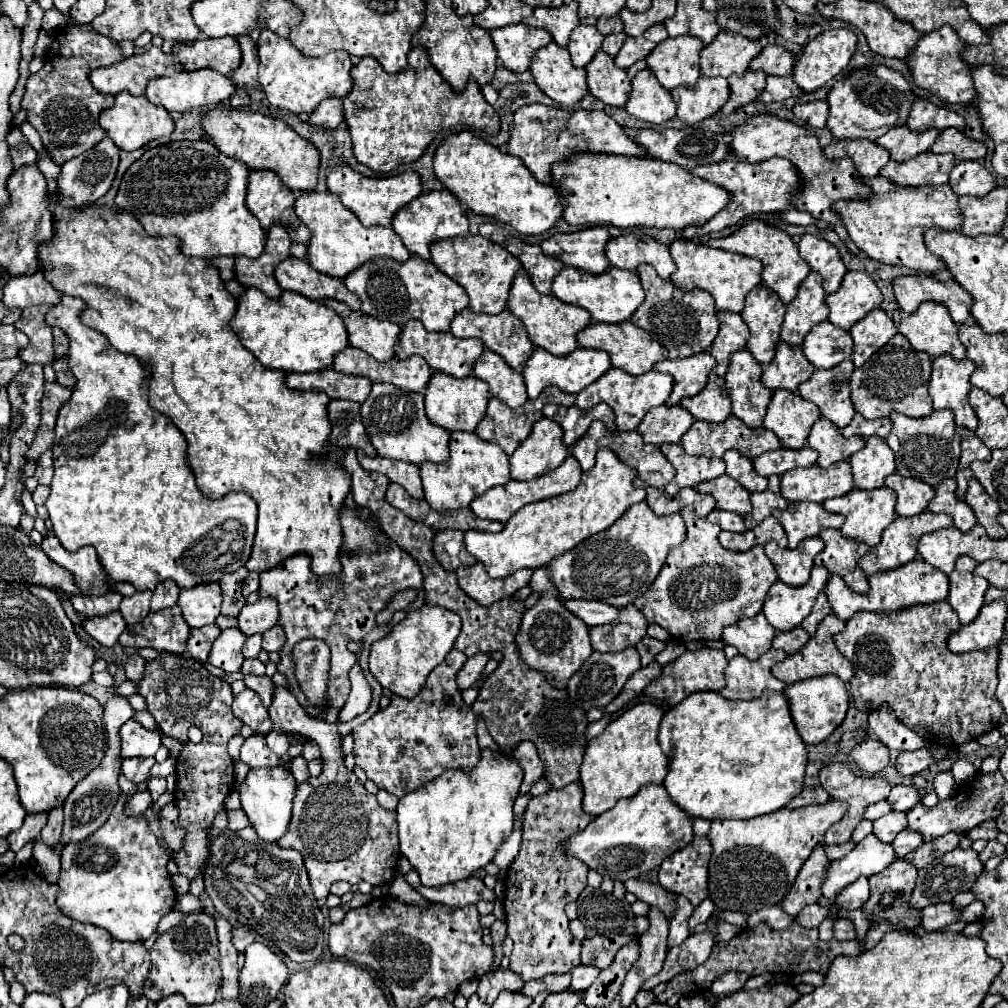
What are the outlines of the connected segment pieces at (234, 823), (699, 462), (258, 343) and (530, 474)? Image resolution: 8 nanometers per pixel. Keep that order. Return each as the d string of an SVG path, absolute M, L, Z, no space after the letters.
M228 809L226 815L228 815L228 829L230 831L240 831L240 829L248 827L248 821L244 819L244 811L240 811L240 809L236 809L236 811Z
M664 443L660 445L662 453L668 457L668 461L676 467L676 477L664 487L668 495L674 495L682 487L694 487L696 483L702 483L706 479L716 479L724 475L724 461L716 457L704 457L704 455L688 455L682 451L682 445L676 443Z
M248 287L238 297L238 309L230 327L264 367L286 373L312 373L332 367L334 355L348 345L348 333L340 315L296 291L282 291L278 299L270 299L258 289Z
M542 417L532 433L510 457L510 475L516 481L532 481L564 463L568 447L562 443L562 429L552 419Z

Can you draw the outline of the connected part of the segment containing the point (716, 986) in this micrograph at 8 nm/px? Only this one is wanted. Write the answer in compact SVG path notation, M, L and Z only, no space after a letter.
M732 971L732 973L724 973L724 975L720 975L720 977L712 983L710 991L712 991L712 995L716 995L716 997L730 995L730 993L734 993L734 991L740 991L746 981L748 981L748 975L744 975L744 973L734 973L734 971Z

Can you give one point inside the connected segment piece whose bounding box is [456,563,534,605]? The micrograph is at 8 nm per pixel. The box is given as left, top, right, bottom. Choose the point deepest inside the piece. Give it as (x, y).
(474, 581)

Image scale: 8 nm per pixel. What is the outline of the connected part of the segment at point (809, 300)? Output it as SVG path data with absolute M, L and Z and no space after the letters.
M810 273L792 303L786 305L786 317L782 323L780 339L788 345L800 345L812 325L828 319L828 305L826 293L822 289L820 273Z

